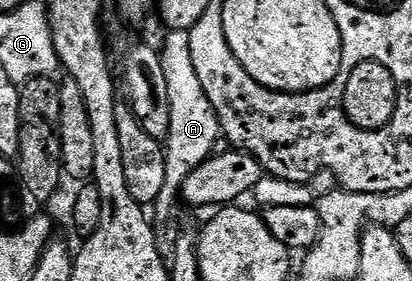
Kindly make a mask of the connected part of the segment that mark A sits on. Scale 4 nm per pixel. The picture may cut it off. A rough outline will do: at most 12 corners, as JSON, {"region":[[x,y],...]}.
{"region":[[186,29],[159,50],[170,95],[166,186],[221,144]]}

